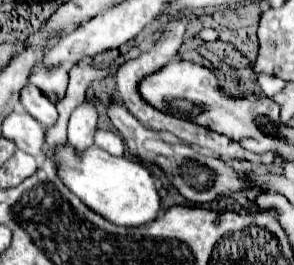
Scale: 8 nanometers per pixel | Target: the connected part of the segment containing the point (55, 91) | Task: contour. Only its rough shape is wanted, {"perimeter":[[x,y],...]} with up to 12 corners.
{"perimeter":[[36,66],[34,86],[50,102],[66,96],[68,70]]}

